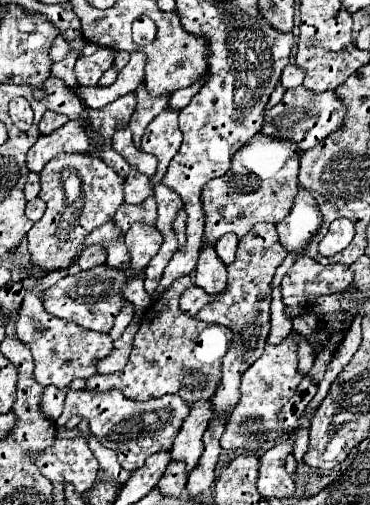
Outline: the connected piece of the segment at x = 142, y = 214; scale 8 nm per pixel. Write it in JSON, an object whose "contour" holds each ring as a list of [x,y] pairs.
{"contour":[[[148,196],[142,204],[122,204],[118,212],[114,214],[112,221],[125,234],[134,222],[144,222],[144,224],[156,224],[156,204],[154,196]]]}

